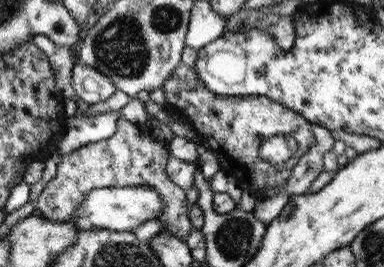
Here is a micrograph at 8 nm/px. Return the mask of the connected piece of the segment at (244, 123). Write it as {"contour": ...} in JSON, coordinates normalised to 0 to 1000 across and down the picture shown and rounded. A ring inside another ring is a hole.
{"contour":[[[479,180],[464,251],[424,311],[430,386],[479,423],[487,457],[526,513],[529,536],[573,573],[568,603],[578,633],[615,663],[630,715],[648,715],[674,745],[685,738],[688,712],[708,697],[740,697],[760,629],[781,599],[779,584],[810,566],[823,543],[810,457],[771,412],[755,412],[750,397],[716,382],[698,360],[594,360],[552,348],[531,318],[531,300],[510,258],[518,213],[521,184]],[[729,498],[766,513],[776,558],[740,614],[716,625],[680,592],[674,566],[682,536]]]}

